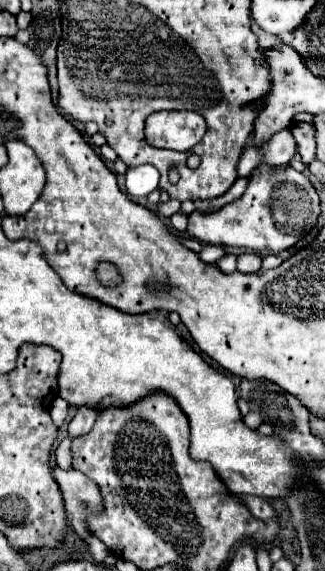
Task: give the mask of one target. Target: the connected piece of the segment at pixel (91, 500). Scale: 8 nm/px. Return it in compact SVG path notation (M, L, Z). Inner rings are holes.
M55 467L53 477L59 485L71 527L79 537L91 535L85 523L87 515L101 513L101 493L81 471L63 471Z

